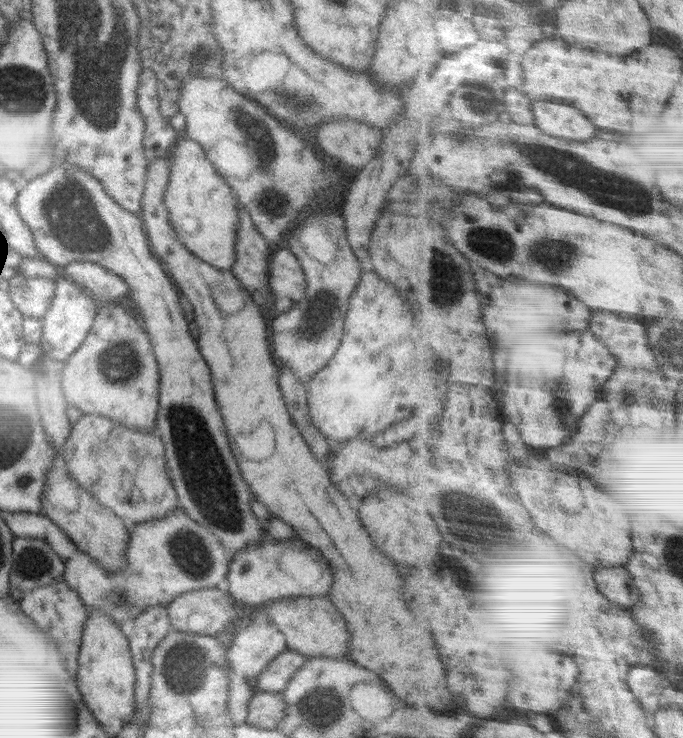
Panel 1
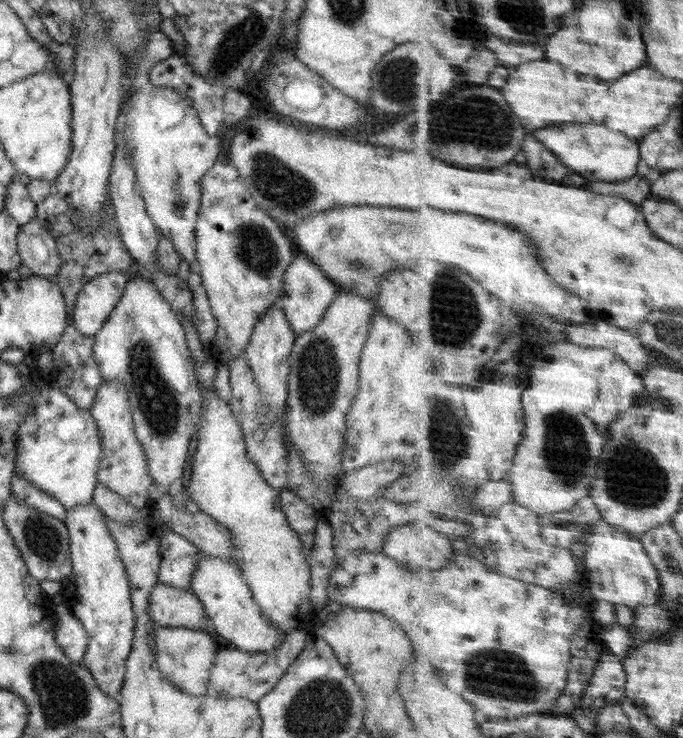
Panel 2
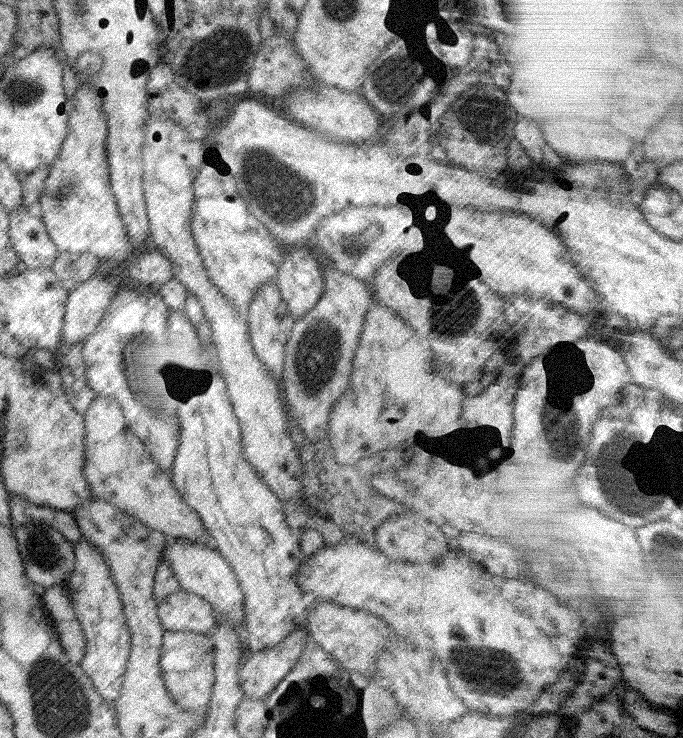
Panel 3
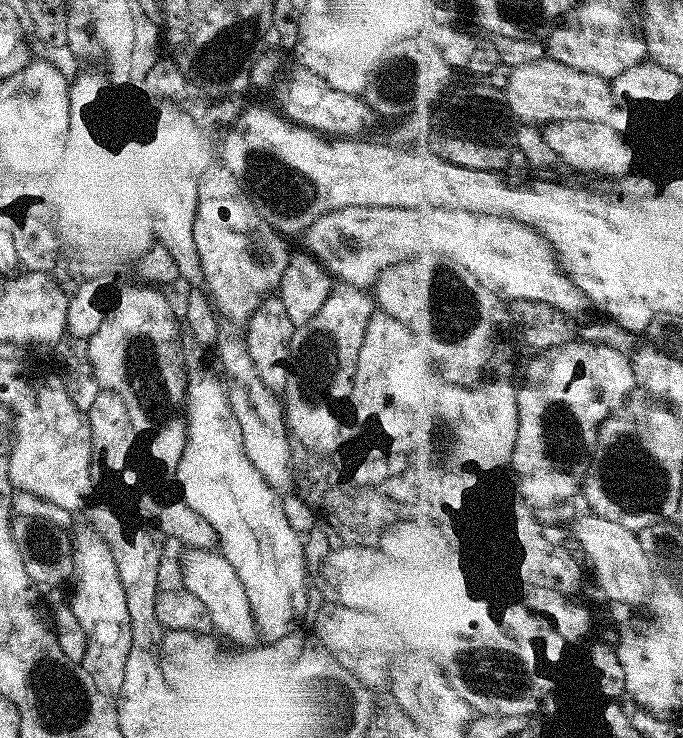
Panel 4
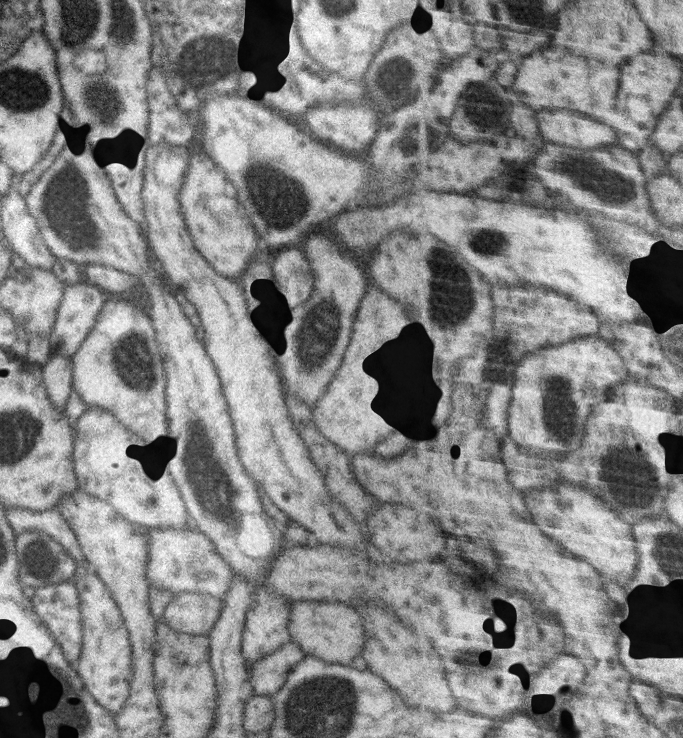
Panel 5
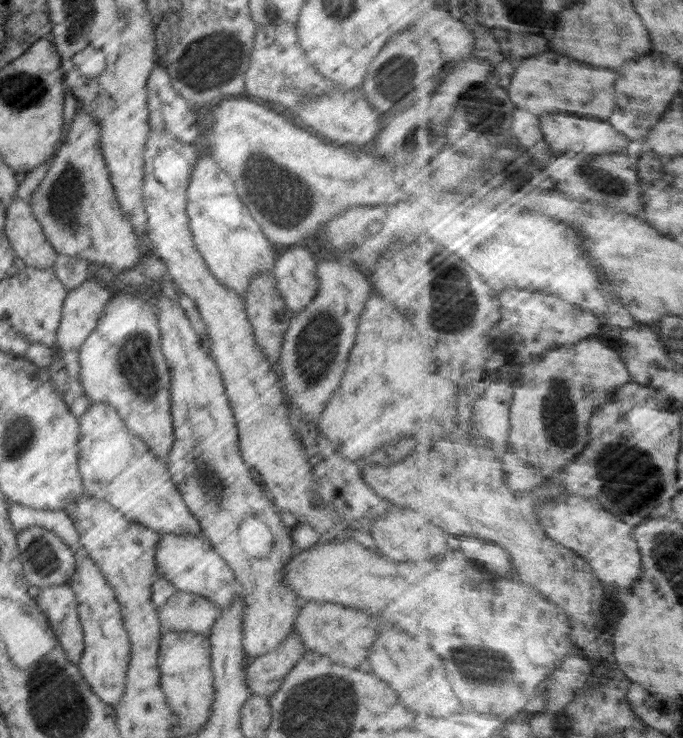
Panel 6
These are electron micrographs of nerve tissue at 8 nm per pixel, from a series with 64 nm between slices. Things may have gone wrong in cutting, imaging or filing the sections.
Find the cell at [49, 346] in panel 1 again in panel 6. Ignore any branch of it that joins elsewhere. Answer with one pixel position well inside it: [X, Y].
[82, 306]

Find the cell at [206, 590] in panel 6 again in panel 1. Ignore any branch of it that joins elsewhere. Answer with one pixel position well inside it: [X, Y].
[167, 557]

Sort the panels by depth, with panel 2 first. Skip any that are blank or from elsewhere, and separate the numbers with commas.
2, 4, 3, 6, 5, 1

